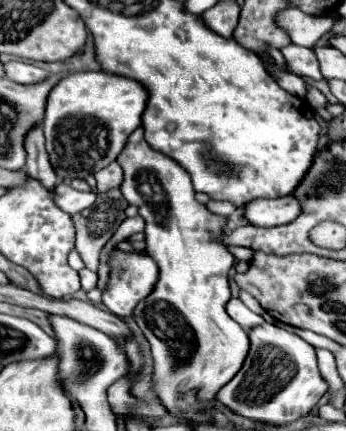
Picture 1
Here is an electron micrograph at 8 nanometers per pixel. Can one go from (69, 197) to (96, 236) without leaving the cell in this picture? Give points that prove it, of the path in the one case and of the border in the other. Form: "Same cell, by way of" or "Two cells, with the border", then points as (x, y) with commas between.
Two cells, with the border (73, 217), (74, 215), (77, 215), (79, 212), (85, 211), (85, 208), (92, 207), (92, 205), (96, 203), (97, 193)

